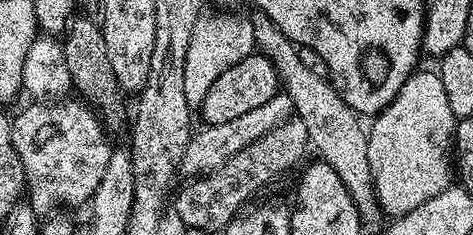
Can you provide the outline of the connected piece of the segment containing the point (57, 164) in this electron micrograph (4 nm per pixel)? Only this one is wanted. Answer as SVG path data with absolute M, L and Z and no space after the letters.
M58 101L50 108L50 123L58 127L50 155L39 155L34 151L22 161L26 170L28 204L38 217L53 216L57 207L89 204L100 185L100 177L104 177L104 169L108 169L112 144L106 140L108 137L102 124L85 102L70 102Z

